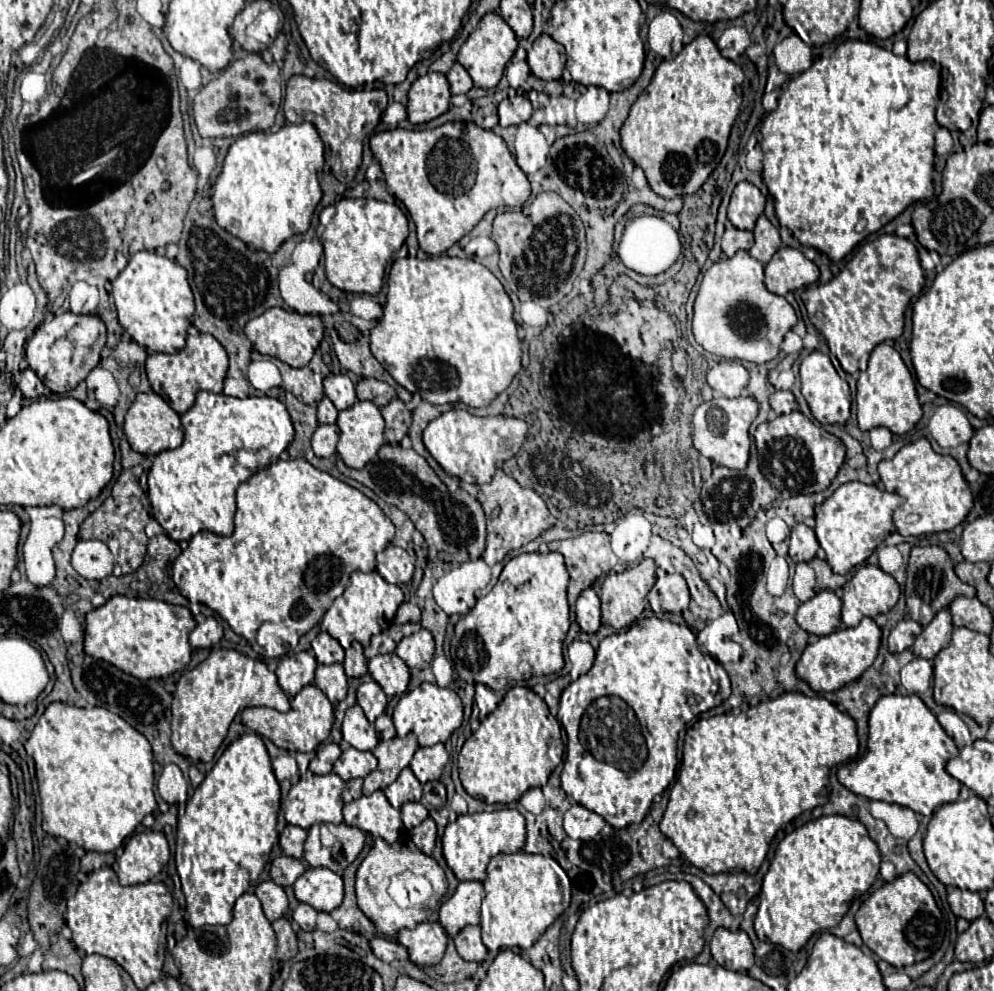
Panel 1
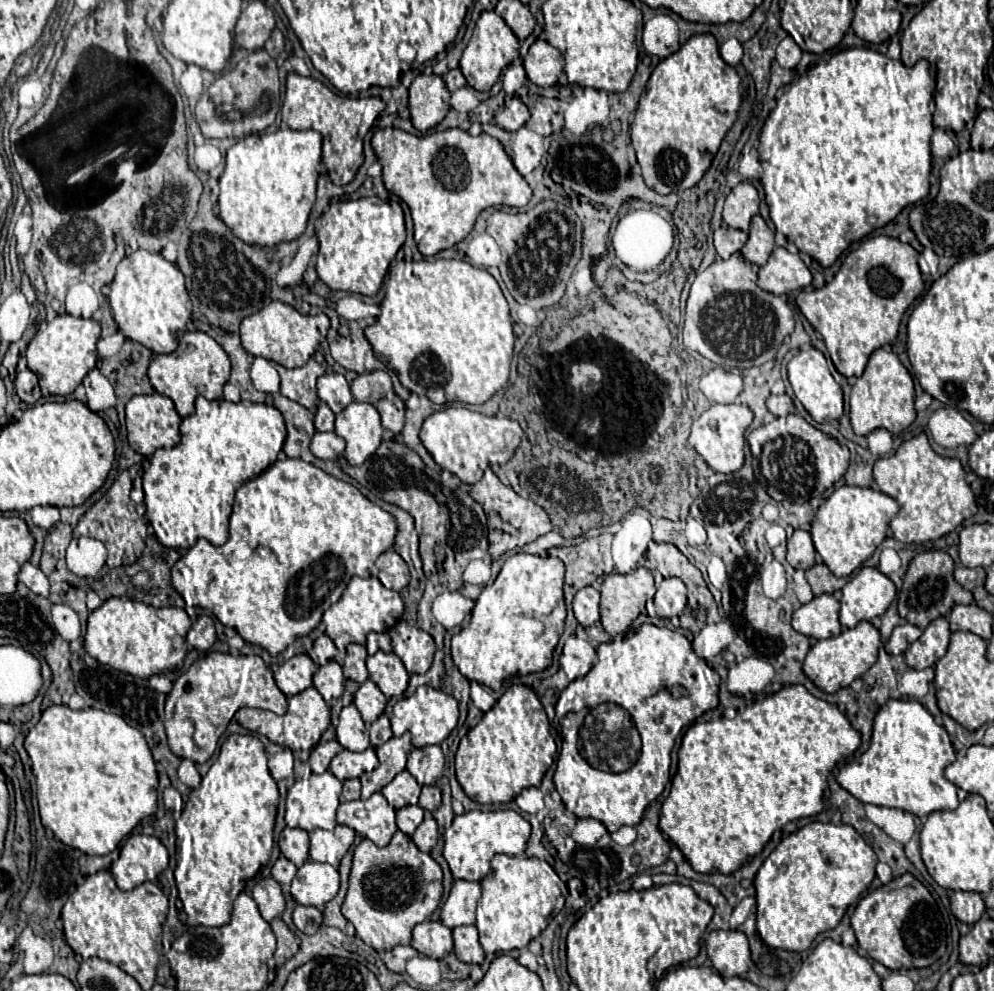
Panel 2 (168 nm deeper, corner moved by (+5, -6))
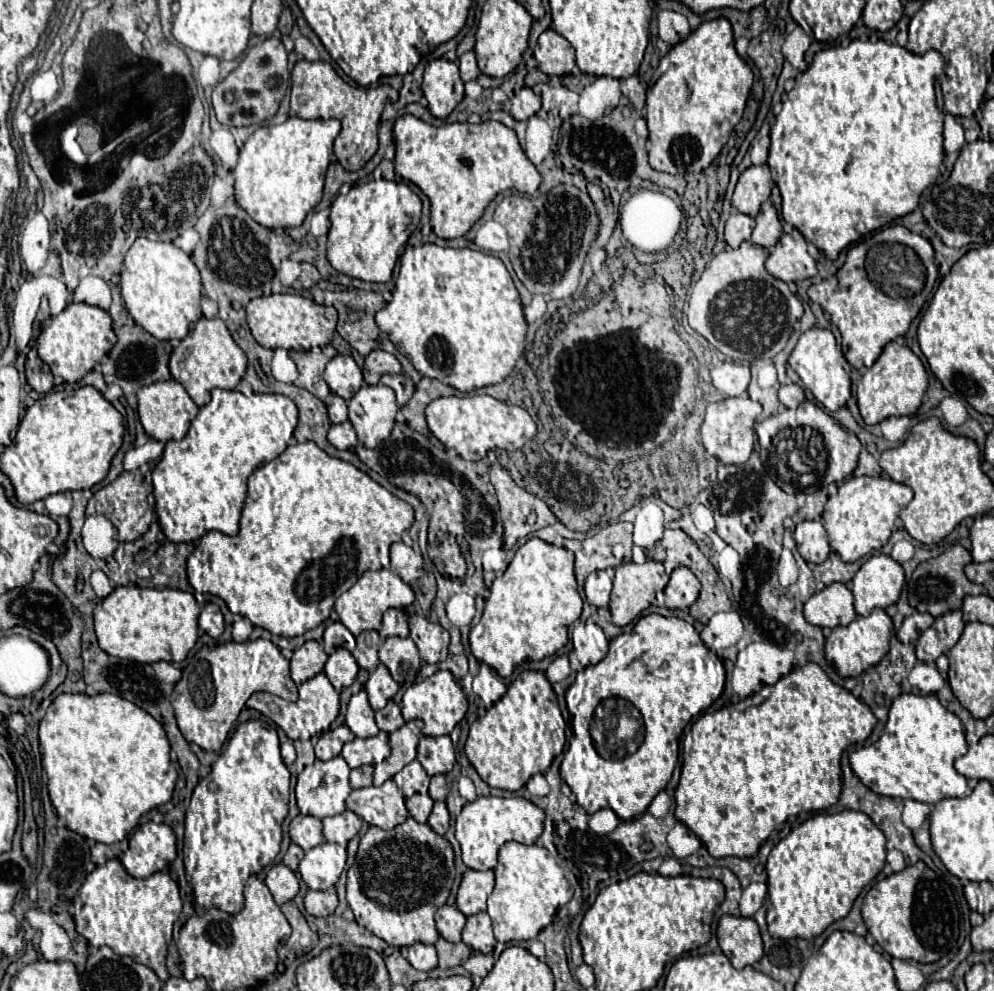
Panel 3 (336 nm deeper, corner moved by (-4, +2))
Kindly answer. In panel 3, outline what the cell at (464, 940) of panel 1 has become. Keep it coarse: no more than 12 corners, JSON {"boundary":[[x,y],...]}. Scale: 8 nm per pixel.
{"boundary":[[487,912],[467,918],[463,942],[489,954],[497,940]]}

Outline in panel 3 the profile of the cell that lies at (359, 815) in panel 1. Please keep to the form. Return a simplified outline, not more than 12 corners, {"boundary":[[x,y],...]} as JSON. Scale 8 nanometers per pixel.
{"boundary":[[393,780],[353,790],[347,808],[393,830],[409,816]]}

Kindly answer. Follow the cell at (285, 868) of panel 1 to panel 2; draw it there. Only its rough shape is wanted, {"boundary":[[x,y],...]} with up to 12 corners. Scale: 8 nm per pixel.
{"boundary":[[280,856],[272,866],[272,878],[290,886],[296,866]]}

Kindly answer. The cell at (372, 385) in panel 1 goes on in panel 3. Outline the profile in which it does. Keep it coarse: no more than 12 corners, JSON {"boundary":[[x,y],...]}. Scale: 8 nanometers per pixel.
{"boundary":[[373,350],[363,364],[367,384],[379,384],[383,374],[401,374],[399,360]]}

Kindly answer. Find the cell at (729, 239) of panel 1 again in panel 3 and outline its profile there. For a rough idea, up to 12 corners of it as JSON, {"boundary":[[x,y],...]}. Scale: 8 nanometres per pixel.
{"boundary":[[733,212],[725,222],[725,240],[739,248],[749,240],[755,220]]}

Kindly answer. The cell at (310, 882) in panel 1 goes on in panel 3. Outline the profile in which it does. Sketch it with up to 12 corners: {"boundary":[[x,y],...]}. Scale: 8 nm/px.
{"boundary":[[339,844],[305,852],[299,872],[309,890],[333,890],[345,870]]}

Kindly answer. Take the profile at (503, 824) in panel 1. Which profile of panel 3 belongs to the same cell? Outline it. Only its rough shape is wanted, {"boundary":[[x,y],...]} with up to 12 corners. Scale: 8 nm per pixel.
{"boundary":[[477,798],[455,838],[471,870],[493,870],[505,842],[533,844],[545,812],[533,802]]}

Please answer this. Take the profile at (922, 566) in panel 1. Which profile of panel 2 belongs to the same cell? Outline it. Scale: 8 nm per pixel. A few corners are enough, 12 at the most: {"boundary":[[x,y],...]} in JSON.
{"boundary":[[948,552],[910,562],[898,612],[924,630],[972,592],[954,580]]}

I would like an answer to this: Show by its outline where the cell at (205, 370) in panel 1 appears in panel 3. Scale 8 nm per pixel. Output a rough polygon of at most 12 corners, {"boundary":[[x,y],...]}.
{"boundary":[[199,318],[169,372],[197,406],[235,390],[247,356],[219,318]]}

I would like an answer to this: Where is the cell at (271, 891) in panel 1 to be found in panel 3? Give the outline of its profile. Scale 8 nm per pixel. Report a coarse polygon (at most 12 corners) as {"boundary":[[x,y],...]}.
{"boundary":[[285,864],[267,872],[277,906],[291,902],[299,892],[295,874]]}

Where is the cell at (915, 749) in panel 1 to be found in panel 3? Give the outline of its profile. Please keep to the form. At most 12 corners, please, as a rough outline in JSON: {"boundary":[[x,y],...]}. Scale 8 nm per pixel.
{"boundary":[[901,694],[881,738],[849,756],[875,794],[967,798],[961,720]]}

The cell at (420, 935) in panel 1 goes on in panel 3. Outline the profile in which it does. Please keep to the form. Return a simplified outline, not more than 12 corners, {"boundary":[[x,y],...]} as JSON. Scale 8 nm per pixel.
{"boundary":[[441,906],[435,924],[441,938],[461,942],[465,916],[455,906]]}

